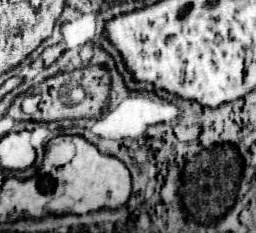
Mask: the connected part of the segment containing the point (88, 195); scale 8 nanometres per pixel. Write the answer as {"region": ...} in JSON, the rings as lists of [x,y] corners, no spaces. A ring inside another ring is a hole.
{"region":[[[59,136],[55,142],[63,144],[63,150],[59,150],[59,144],[49,144],[47,146],[47,156],[49,156],[49,168],[45,170],[51,174],[51,182],[45,182],[45,192],[41,190],[39,194],[45,194],[47,206],[53,200],[61,200],[61,212],[71,212],[71,214],[87,214],[93,210],[101,208],[119,208],[123,206],[129,196],[131,196],[131,174],[127,166],[103,152],[99,152],[91,142],[79,138],[79,136]],[[63,156],[63,158],[59,158]],[[73,172],[73,178],[71,178]]]}

